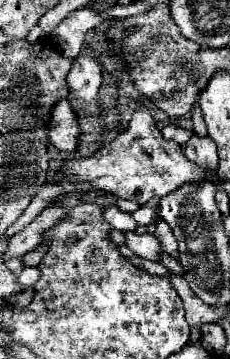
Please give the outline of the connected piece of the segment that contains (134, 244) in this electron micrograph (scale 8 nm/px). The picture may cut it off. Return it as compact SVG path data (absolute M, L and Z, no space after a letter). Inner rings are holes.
M125 231L125 245L139 257L143 259L149 259L149 261L159 261L159 241L149 235L149 233L143 233L143 235L137 235L135 231Z

